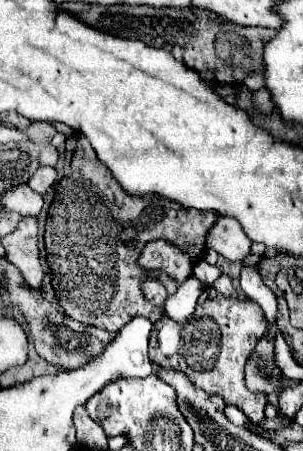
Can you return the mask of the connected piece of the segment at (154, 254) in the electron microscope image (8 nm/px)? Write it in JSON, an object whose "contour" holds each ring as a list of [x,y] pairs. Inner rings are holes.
{"contour":[[[161,239],[147,243],[137,263],[145,271],[165,271],[171,279],[177,281],[177,285],[181,285],[191,275],[193,269],[193,261],[189,259],[189,255]]]}

